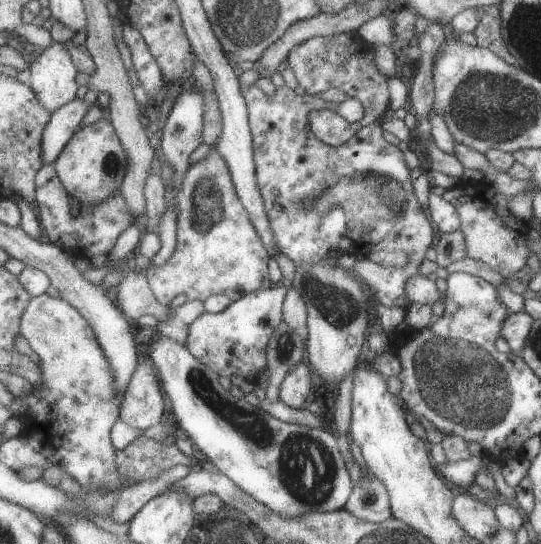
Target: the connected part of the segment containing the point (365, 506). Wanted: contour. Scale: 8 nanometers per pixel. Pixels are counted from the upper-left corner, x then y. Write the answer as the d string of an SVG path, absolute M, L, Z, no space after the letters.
M368 469L365 477L355 483L345 508L356 517L380 523L393 516L391 495L382 479Z

